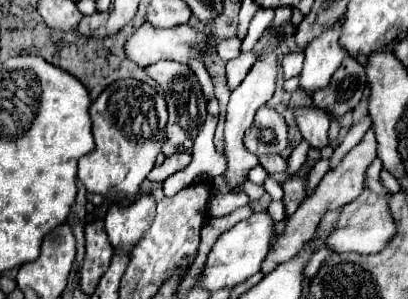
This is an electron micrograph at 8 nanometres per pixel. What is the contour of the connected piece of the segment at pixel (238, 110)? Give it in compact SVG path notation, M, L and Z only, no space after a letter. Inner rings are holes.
M286 21L286 25L276 27L274 35L278 37L278 41L262 51L262 55L256 59L256 63L252 65L250 73L242 81L242 85L230 95L230 103L228 103L228 111L226 111L226 123L224 123L224 155L226 155L224 179L226 179L226 183L228 183L232 193L244 185L244 181L248 177L248 171L254 165L258 165L258 157L254 153L248 153L248 149L244 147L244 133L252 125L252 119L254 119L254 113L258 111L258 107L266 105L272 99L274 91L276 91L276 77L278 77L276 45L280 45L282 39L286 39L286 37L290 37L294 33L296 33L296 25L292 21Z

